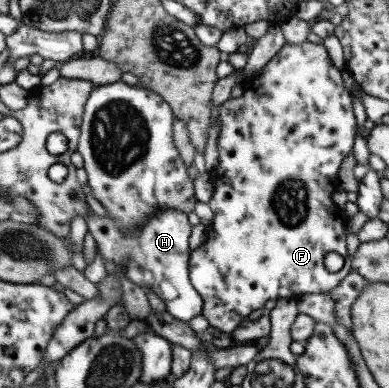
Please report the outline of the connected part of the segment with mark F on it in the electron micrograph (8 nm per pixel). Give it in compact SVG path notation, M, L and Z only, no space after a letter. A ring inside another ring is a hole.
M286 43L280 51L268 61L262 72L251 81L246 82L243 95L231 97L229 101L220 107L219 133L218 133L218 164L210 171L212 184L214 185L214 195L208 205L214 212L214 218L208 227L208 236L204 243L198 248L191 250L189 278L191 284L204 300L202 315L208 319L210 326L221 332L231 334L242 322L247 321L247 317L254 316L264 311L264 303L268 299L284 299L297 297L302 293L324 293L328 294L340 281L351 271L351 256L347 249L347 237L345 230L349 218L344 209L338 208L332 200L332 194L341 188L338 171L348 153L354 149L354 141L357 135L357 121L354 115L354 105L351 93L346 91L342 71L334 66L328 51L324 45L318 43L305 43L300 45L289 45ZM327 253L338 253L344 258L343 267L337 272L330 272L324 265L324 257Z

